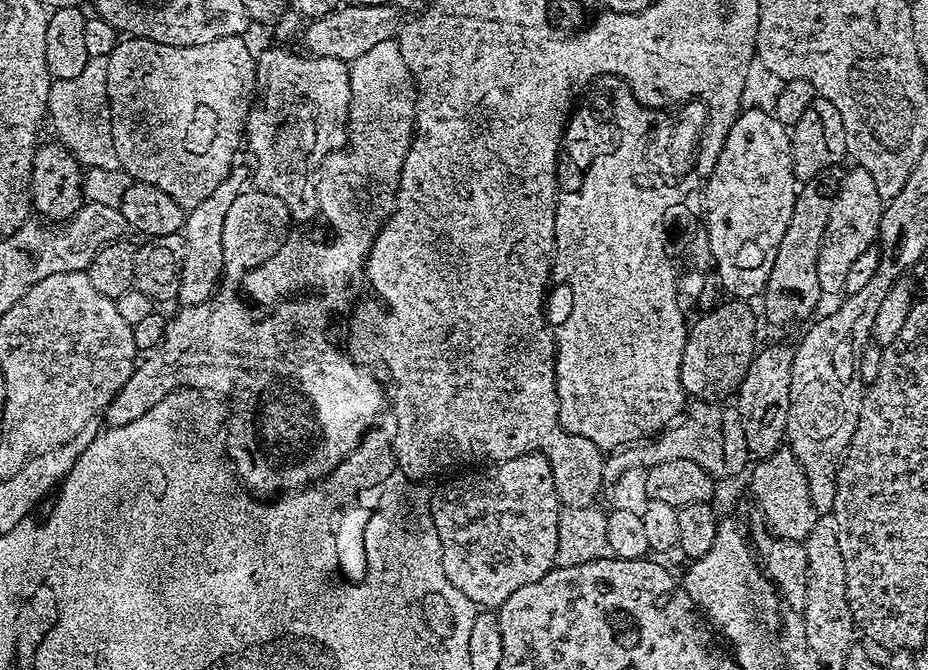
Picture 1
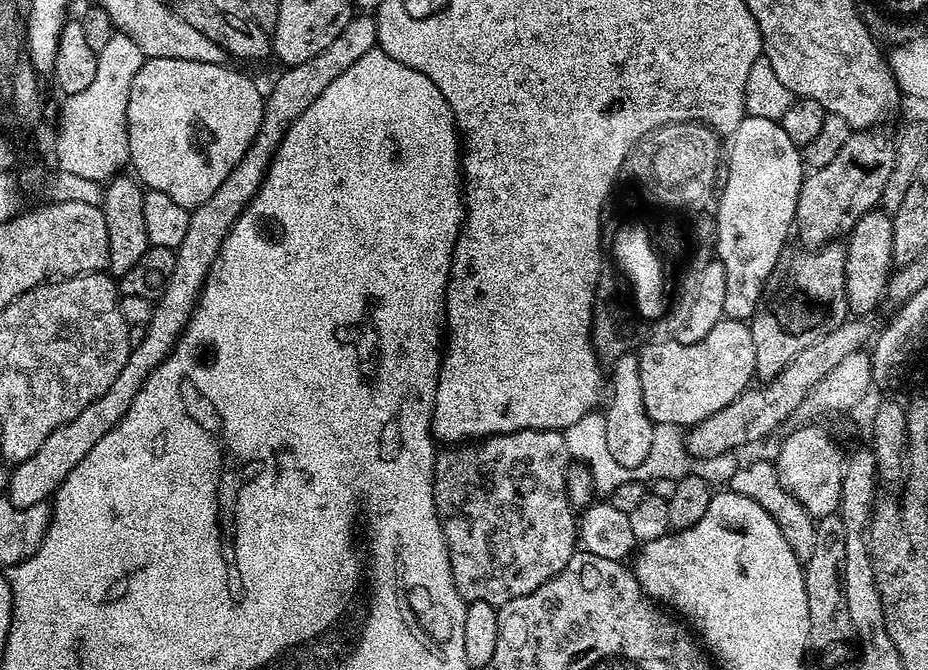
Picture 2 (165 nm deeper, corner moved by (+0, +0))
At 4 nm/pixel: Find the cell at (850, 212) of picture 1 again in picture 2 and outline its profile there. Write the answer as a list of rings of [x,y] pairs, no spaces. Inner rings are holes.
[[[883,210],[867,212],[846,236],[846,298],[852,314],[872,314],[876,303],[885,299],[889,275],[893,271],[892,243],[894,230],[892,216]]]

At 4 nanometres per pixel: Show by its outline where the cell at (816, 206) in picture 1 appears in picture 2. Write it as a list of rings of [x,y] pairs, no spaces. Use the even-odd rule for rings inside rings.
[[[884,130],[853,131],[826,166],[805,175],[794,225],[801,245],[819,246],[837,241],[851,232],[858,218],[880,204],[882,190],[886,190],[886,182],[890,182],[890,170],[894,170],[896,150],[893,137],[880,131]]]

